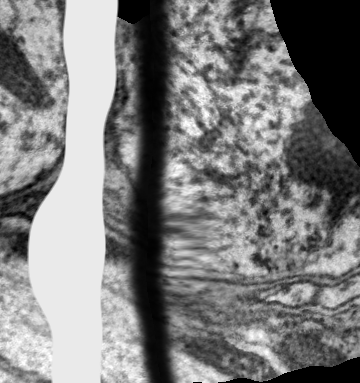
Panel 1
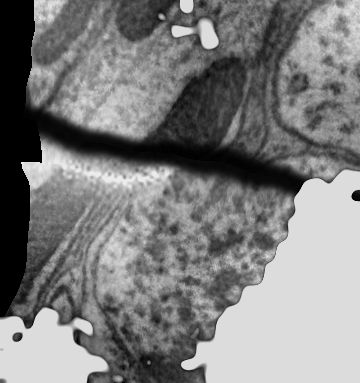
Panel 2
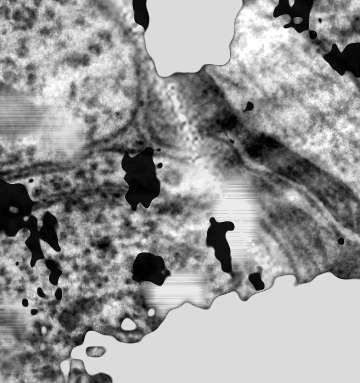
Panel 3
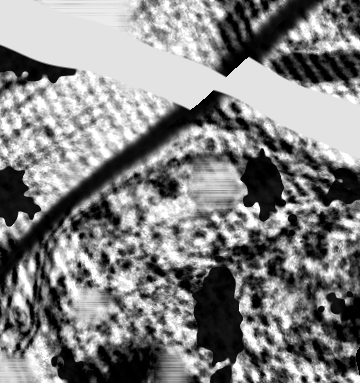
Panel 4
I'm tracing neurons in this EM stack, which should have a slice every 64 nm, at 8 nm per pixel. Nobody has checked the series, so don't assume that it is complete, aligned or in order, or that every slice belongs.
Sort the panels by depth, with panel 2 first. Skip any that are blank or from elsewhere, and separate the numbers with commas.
2, 3, 1, 4

